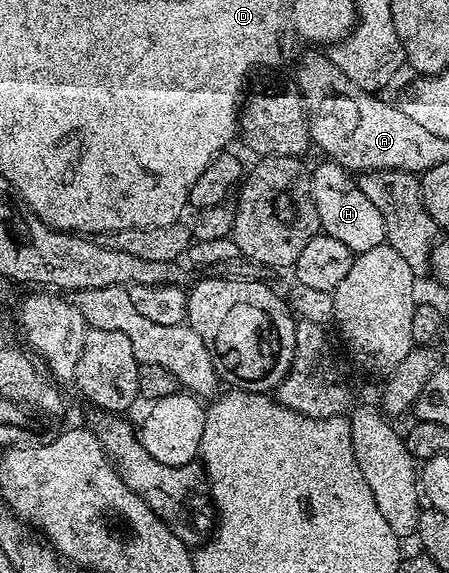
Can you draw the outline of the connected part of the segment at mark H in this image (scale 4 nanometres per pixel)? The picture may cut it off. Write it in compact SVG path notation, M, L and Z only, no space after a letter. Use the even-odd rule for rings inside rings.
M332 162L324 163L317 169L314 167L311 172L311 194L315 210L319 214L321 232L331 238L339 238L339 242L343 242L343 246L347 246L355 254L386 243L383 214L379 214L371 198L363 194L360 183L354 179L348 168L340 168Z

